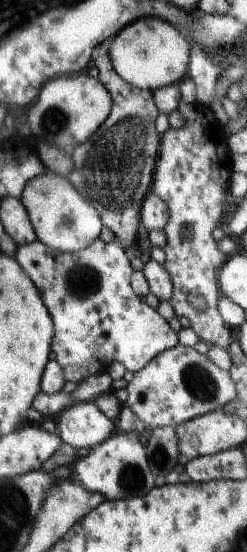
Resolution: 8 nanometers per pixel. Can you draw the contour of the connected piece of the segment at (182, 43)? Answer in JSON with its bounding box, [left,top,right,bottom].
[108,17,190,92]

